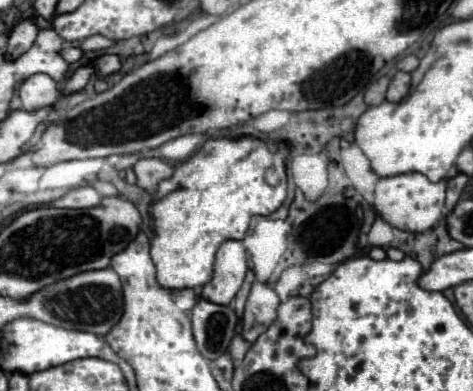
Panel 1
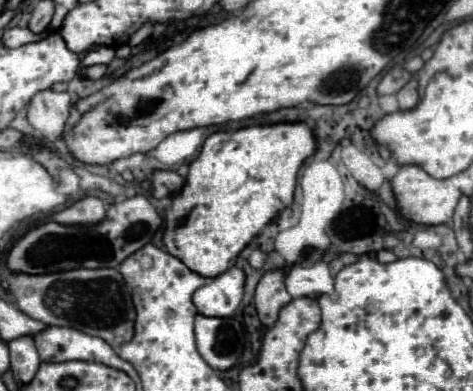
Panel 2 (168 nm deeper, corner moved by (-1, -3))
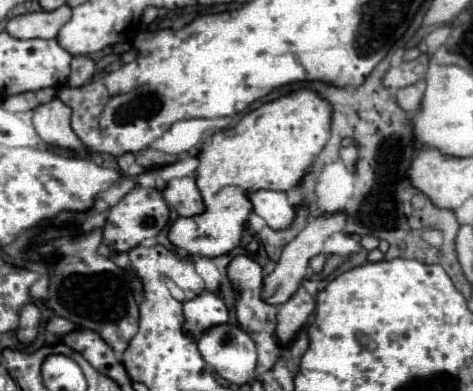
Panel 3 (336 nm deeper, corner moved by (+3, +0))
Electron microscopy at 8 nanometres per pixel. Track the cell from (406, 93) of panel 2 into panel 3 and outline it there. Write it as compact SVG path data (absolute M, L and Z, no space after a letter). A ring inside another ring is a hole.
M425 81L413 83L409 87L403 87L397 91L397 103L405 113L415 113L419 111L419 103L421 103L421 95L425 91Z

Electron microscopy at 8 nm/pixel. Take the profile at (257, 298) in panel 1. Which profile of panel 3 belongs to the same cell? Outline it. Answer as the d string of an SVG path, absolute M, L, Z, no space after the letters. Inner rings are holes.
M335 213L335 215L323 215L323 217L315 217L307 223L307 227L291 241L285 245L283 253L281 253L281 259L279 263L275 265L275 269L265 277L263 281L263 291L261 291L261 299L269 305L281 305L285 303L297 289L299 289L299 283L301 279L307 279L309 277L309 261L313 257L317 257L319 253L323 253L323 241L337 233L337 231L343 231L345 227L345 213Z

